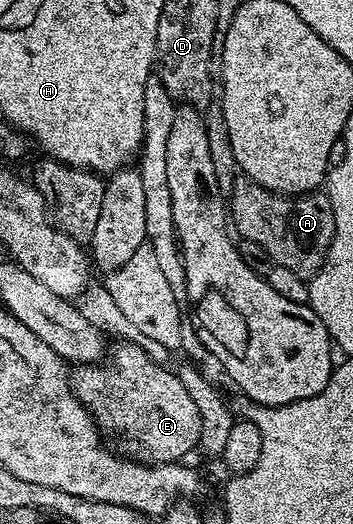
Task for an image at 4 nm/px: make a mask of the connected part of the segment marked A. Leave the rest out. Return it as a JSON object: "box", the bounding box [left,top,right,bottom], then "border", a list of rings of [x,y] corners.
{"box":[229,176,335,280],"border":[[[242,176],[236,177],[234,186],[229,190],[229,218],[237,234],[237,229],[239,229],[238,237],[240,239],[253,244],[261,244],[261,248],[265,248],[265,252],[269,252],[274,265],[289,268],[289,272],[297,272],[297,276],[308,280],[325,264],[329,244],[333,240],[335,231],[333,204],[328,200],[326,193],[312,192],[294,196],[274,194],[272,190],[261,188],[261,184]]]}

